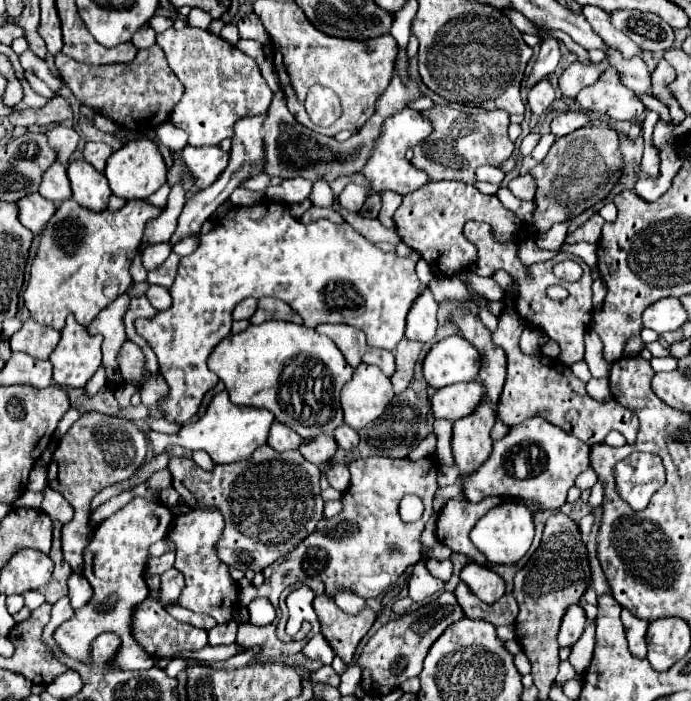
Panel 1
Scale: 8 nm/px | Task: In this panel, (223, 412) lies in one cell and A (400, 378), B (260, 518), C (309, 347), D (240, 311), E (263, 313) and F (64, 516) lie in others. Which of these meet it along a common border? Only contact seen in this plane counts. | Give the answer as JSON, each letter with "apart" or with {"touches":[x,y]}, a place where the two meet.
{"A":"apart","B":{"touches":[242,459]},"C":{"touches":[249,406]},"D":"apart","E":"apart","F":"apart"}

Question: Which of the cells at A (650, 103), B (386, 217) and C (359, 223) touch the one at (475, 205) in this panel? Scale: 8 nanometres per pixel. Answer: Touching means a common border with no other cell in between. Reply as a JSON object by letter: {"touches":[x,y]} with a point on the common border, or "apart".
{"A":"apart","B":{"touches":[396,210]},"C":{"touches":[398,234]}}

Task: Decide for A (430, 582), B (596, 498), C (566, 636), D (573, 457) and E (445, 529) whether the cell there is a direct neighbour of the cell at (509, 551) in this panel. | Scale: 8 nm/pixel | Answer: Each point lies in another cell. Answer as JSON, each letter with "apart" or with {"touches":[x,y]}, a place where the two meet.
{"A":"apart","B":"apart","C":"apart","D":{"touches":[511,498]},"E":{"touches":[475,524]}}

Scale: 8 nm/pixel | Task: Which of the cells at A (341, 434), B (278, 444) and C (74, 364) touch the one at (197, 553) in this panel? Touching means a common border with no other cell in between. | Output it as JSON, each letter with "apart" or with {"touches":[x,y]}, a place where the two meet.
{"A":"apart","B":"apart","C":"apart"}

